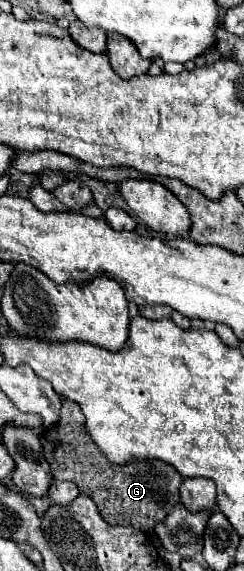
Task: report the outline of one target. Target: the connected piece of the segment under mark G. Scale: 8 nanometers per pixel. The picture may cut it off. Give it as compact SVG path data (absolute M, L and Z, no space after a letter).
M63 401L61 421L53 429L47 429L41 441L53 477L75 483L81 493L97 503L101 517L109 525L133 525L151 533L153 527L179 503L179 485L183 477L169 463L157 459L131 461L125 465L109 463L105 455L101 455L101 449L93 445L85 427L85 415L75 401Z

